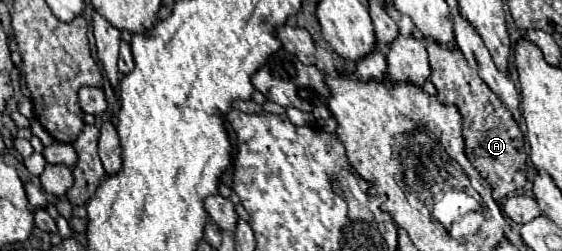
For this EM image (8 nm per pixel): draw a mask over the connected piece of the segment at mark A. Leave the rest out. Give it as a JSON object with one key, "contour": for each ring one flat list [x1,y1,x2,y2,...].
{"contour":[[426,41,428,61,432,69,430,81,438,91,438,101,442,105,454,105,462,115,462,139,464,153,470,163,480,171,480,175,490,183,492,197,500,203,504,197,516,193,526,185,526,151,524,137,518,123,512,119,510,111,492,95,488,85,468,67,460,49,446,49,438,43]]}

